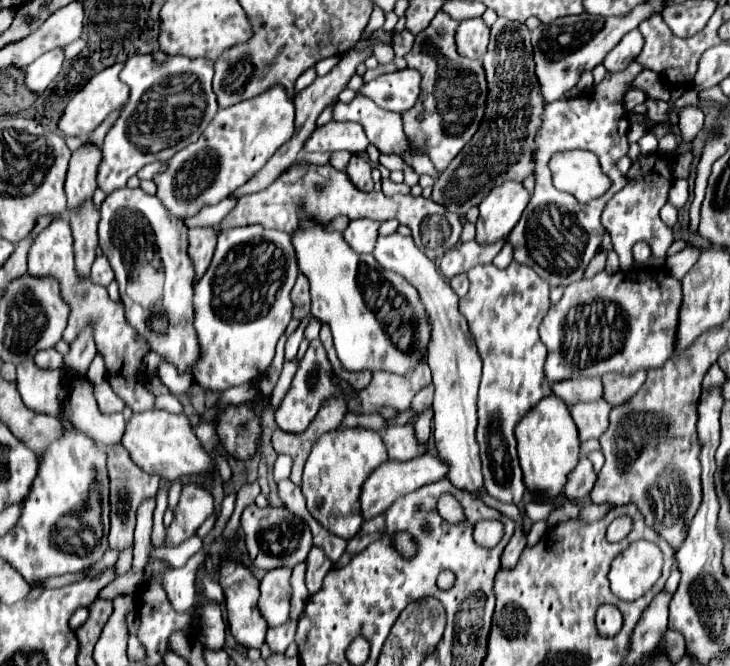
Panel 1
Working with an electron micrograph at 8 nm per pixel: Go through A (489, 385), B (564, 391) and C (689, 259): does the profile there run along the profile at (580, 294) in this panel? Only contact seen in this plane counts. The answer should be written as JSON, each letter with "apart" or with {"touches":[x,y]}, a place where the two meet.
{"A":{"touches":[544,345]},"B":{"touches":[575,378]},"C":{"touches":[671,275]}}

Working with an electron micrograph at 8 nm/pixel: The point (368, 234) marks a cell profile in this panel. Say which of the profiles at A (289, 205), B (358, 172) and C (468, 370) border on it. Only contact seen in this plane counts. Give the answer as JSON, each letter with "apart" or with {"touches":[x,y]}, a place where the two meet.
{"A":{"touches":[367,218]},"B":"apart","C":{"touches":[374,244]}}

